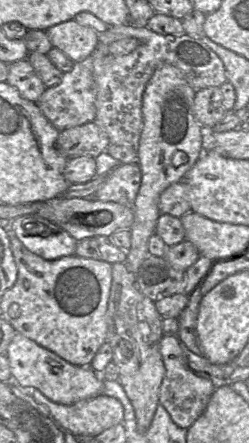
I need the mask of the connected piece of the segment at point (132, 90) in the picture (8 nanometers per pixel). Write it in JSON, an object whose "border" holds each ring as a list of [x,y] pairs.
{"border":[[[126,23],[123,25],[118,25],[118,26],[109,26],[106,31],[103,33],[99,34],[99,41],[100,43],[107,43],[110,44],[114,41],[123,39],[123,38],[135,38],[140,41],[140,45],[130,54],[128,55],[123,55],[123,56],[114,56],[114,55],[107,55],[104,58],[96,58],[94,59],[94,80],[96,83],[96,118],[95,122],[99,125],[99,127],[107,134],[110,144],[112,145],[119,145],[119,146],[128,146],[131,148],[135,148],[137,150],[139,141],[140,141],[140,136],[141,132],[143,130],[143,113],[142,113],[142,98],[143,98],[143,93],[145,90],[145,87],[149,80],[151,79],[152,75],[154,74],[155,70],[159,67],[161,67],[164,64],[170,64],[178,68],[181,73],[183,74],[184,78],[188,82],[188,84],[197,92],[199,90],[208,88],[208,87],[220,87],[222,84],[227,82],[227,77],[226,77],[226,70],[223,65],[223,62],[221,59],[204,43],[202,42],[201,39],[199,38],[192,38],[191,36],[187,34],[183,35],[161,35],[158,33],[155,33],[148,29],[147,27],[143,28],[137,28],[131,25],[130,23]]]}

